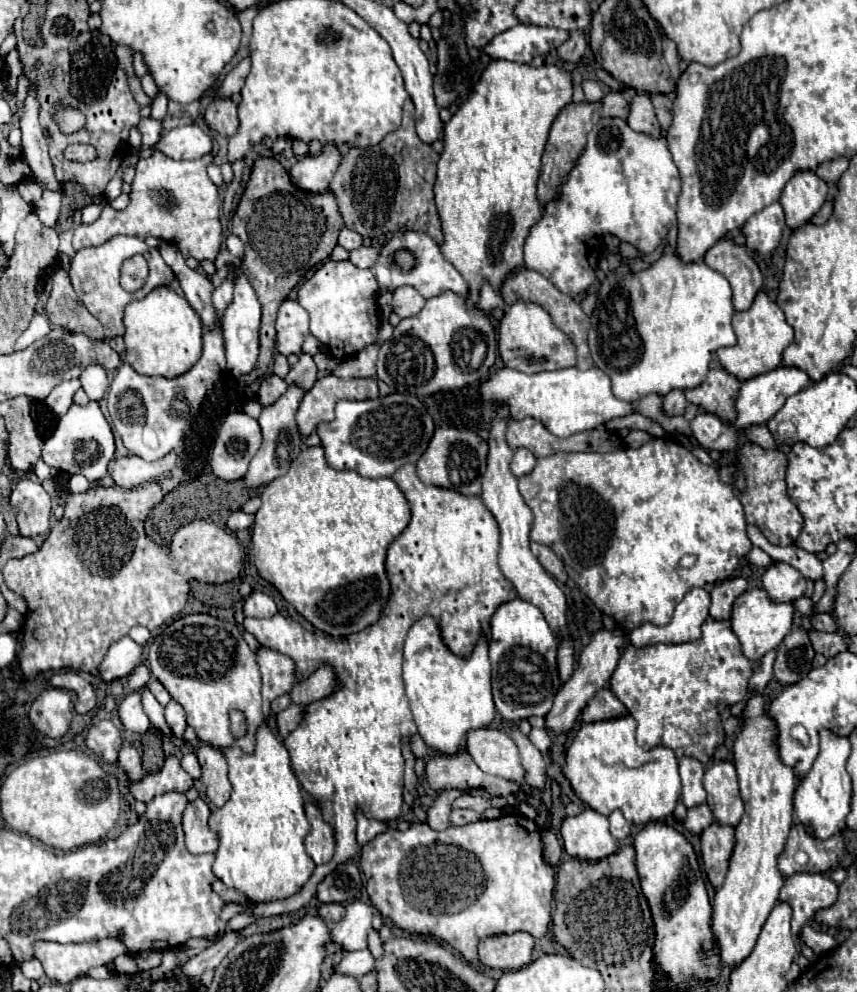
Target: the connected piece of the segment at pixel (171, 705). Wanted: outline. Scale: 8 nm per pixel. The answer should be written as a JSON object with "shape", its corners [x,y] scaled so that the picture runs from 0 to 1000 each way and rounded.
{"shape":[[[197,707],[195,709],[195,713],[193,713],[193,725],[195,725],[195,729],[197,729],[197,733],[202,735],[202,739],[207,741],[207,743],[214,743],[214,737],[216,737],[216,733],[218,733],[218,729],[216,729],[216,715],[207,709],[207,707]]]}

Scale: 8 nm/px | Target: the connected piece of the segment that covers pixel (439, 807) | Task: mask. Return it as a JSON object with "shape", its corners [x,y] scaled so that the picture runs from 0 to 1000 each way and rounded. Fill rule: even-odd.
{"shape":[[[538,795],[517,797],[517,799],[510,803],[510,807],[501,814],[501,818],[498,818],[498,832],[505,834],[508,838],[517,838],[519,834],[524,834],[526,809],[529,809],[529,805],[533,805],[536,801],[540,801]]]}

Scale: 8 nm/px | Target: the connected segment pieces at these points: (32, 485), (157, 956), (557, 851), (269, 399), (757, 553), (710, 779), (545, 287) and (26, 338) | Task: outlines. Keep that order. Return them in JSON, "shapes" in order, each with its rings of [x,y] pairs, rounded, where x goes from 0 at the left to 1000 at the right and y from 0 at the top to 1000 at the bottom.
{"shapes":[[[[36,481],[22,483],[13,497],[13,511],[27,541],[43,541],[55,537],[60,505],[46,485],[39,485]]],[[[172,959],[172,961],[153,961],[153,965],[160,969],[165,979],[179,977],[188,971],[188,961],[186,959]]],[[[634,836],[631,848],[634,848],[634,858],[636,858],[636,868],[641,872],[650,872],[655,866],[655,852],[652,852],[650,842],[643,836]]],[[[314,378],[305,384],[305,390],[302,390],[302,406],[307,410],[312,410],[314,406],[321,406],[330,396],[335,394],[335,386],[323,380],[323,378]]],[[[879,551],[879,555],[874,557],[874,566],[876,566],[879,570],[886,570],[886,572],[897,572],[897,570],[904,568],[904,566],[902,566],[893,555],[888,555],[886,551]]],[[[837,767],[823,775],[820,793],[825,797],[825,811],[834,828],[860,834],[867,822],[867,807],[862,803],[862,789],[858,771],[853,767]]],[[[606,271],[599,279],[594,279],[587,289],[585,289],[585,297],[587,297],[587,303],[592,307],[599,307],[603,303],[610,303],[610,305],[627,305],[631,309],[636,309],[636,314],[641,314],[645,326],[650,326],[650,330],[655,330],[655,334],[659,334],[659,338],[664,338],[666,346],[673,350],[673,366],[671,370],[673,372],[687,372],[692,370],[692,364],[690,364],[690,356],[687,356],[687,348],[685,348],[685,332],[687,332],[687,320],[680,318],[680,311],[659,295],[655,295],[652,291],[645,289],[645,285],[641,281],[636,281],[631,275],[627,273],[620,273],[620,271]]],[[[43,316],[43,318],[39,320],[39,324],[34,326],[32,334],[29,334],[29,336],[27,336],[27,338],[20,342],[20,348],[18,348],[18,352],[20,352],[20,354],[25,354],[25,352],[34,350],[39,344],[43,344],[43,342],[53,340],[57,334],[60,334],[60,330],[57,330],[55,318],[50,318],[50,316]]]]}

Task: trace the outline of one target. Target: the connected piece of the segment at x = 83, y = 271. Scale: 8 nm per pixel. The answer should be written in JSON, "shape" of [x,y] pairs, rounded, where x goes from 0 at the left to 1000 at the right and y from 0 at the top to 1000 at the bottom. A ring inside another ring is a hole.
{"shape":[[[134,237],[132,241],[127,241],[120,247],[99,249],[99,251],[90,253],[90,257],[83,263],[81,279],[83,279],[90,299],[97,303],[97,307],[104,311],[104,316],[118,324],[118,328],[123,332],[123,340],[127,340],[127,342],[146,336],[146,328],[144,328],[146,307],[151,307],[155,301],[165,301],[165,299],[174,297],[174,293],[179,293],[183,289],[197,289],[200,283],[204,281],[200,269],[188,261],[183,251],[176,251],[176,249],[172,249],[169,243],[165,243],[160,239],[148,239],[148,237]],[[160,255],[165,255],[174,265],[174,281],[172,281],[169,289],[162,291],[160,295],[148,295],[139,287],[139,273],[141,273],[144,263]]]}

